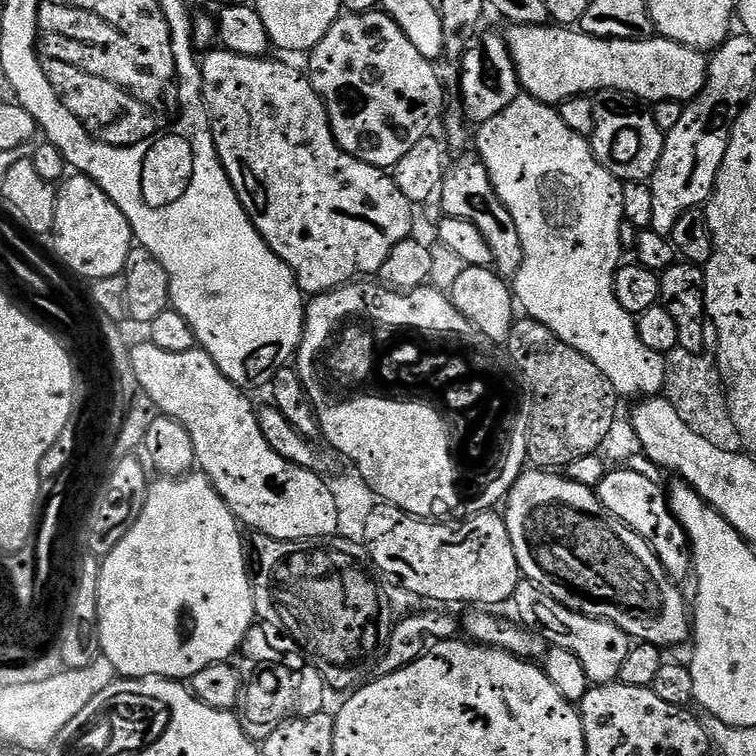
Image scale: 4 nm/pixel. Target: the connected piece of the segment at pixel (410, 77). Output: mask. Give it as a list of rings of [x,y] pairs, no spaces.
[[[380,11],[349,12],[337,16],[322,42],[318,42],[307,57],[309,69],[306,75],[326,106],[328,121],[340,149],[370,166],[392,170],[398,158],[403,158],[414,142],[429,135],[433,131],[432,123],[441,119],[444,84],[436,73],[437,65],[422,58],[396,19]]]

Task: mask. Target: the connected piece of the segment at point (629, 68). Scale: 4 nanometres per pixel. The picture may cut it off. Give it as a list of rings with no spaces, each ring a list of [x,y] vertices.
[[[513,24],[507,29],[508,51],[520,75],[523,91],[543,104],[559,106],[575,96],[592,96],[598,92],[626,92],[641,102],[657,104],[663,100],[692,100],[708,80],[709,57],[703,52],[682,46],[673,40],[603,40],[572,28],[522,26]]]

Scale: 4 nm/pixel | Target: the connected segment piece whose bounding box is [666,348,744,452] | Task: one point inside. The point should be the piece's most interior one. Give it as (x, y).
(695, 386)

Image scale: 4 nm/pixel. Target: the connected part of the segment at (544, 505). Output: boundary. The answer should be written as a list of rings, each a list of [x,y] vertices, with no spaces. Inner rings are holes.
[[[552,470],[527,471],[513,482],[508,492],[508,505],[502,508],[523,579],[532,581],[550,594],[550,598],[578,614],[618,626],[633,641],[656,644],[660,649],[668,650],[671,644],[680,644],[687,636],[689,639],[689,601],[687,604],[683,594],[676,589],[679,588],[677,581],[669,576],[660,559],[654,555],[652,545],[607,512],[593,489]]]

